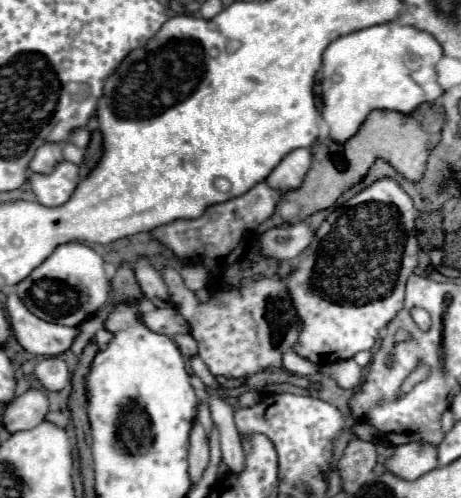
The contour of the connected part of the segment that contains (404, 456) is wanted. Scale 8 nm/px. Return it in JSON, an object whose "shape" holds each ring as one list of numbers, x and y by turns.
{"shape":[[423,442,401,444,395,448,395,454,387,460,387,470,405,480,415,480,437,466,437,446]]}

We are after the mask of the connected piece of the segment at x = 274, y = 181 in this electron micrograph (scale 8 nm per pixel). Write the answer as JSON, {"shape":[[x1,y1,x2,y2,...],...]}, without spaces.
{"shape":[[297,148,289,152,277,166,275,170,267,176,269,186,285,192,291,188,297,188,303,182,303,176,307,174,311,166,311,152,309,148]]}

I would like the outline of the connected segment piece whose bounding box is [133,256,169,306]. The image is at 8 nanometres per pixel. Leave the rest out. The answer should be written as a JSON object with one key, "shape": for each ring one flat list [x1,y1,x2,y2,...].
{"shape":[[141,256,137,258,135,266,133,266,137,284,141,286,145,298,155,304,155,306,169,306,169,302,165,302,165,282,161,282,161,276,155,268,151,268,149,258]]}

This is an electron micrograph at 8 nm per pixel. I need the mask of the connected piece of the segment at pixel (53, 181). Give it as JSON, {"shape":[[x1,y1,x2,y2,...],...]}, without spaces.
{"shape":[[71,162,59,164,49,176,33,174,31,190,37,196,37,202,43,206,61,206,65,204,73,190,79,184,79,166]]}

